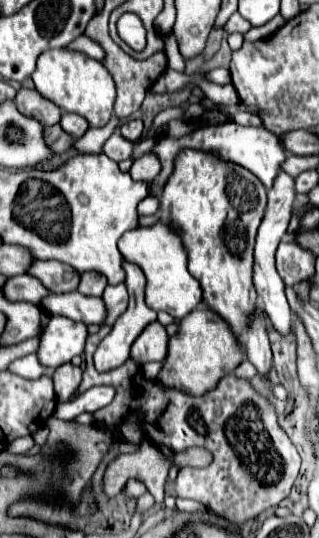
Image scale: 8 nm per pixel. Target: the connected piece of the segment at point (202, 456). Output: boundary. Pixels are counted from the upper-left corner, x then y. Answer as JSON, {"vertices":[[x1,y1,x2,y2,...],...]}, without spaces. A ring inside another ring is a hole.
{"vertices":[[194,448,194,450,186,450,182,454,174,454,174,458,176,458,178,466,198,466,198,468,202,468,202,466,208,466,212,462,210,454,202,448]]}

